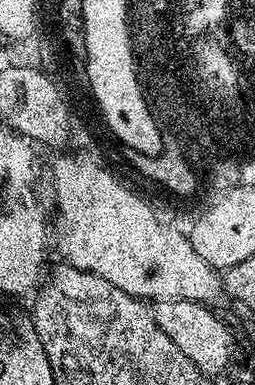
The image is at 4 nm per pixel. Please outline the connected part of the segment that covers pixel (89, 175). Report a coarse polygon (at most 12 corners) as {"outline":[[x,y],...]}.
{"outline":[[57,163],[60,246],[153,303],[226,291],[111,169]]}

